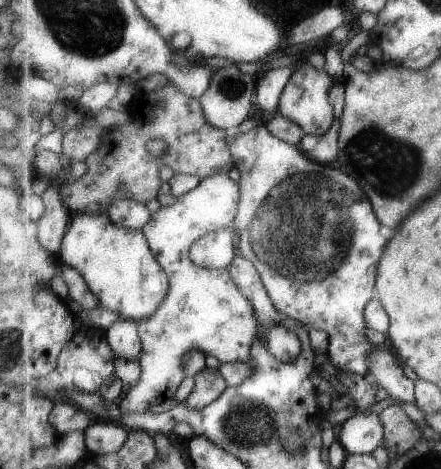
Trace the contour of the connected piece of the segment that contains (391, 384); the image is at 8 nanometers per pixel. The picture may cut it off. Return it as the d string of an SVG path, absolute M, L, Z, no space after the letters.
M379 345L377 348L369 374L373 374L391 396L417 405L417 382L405 374L405 367L397 364L397 358L387 346Z

